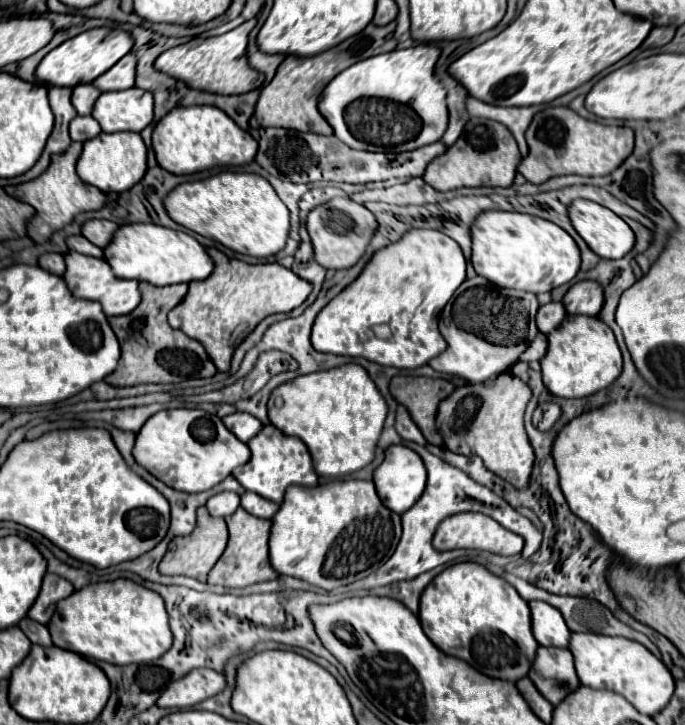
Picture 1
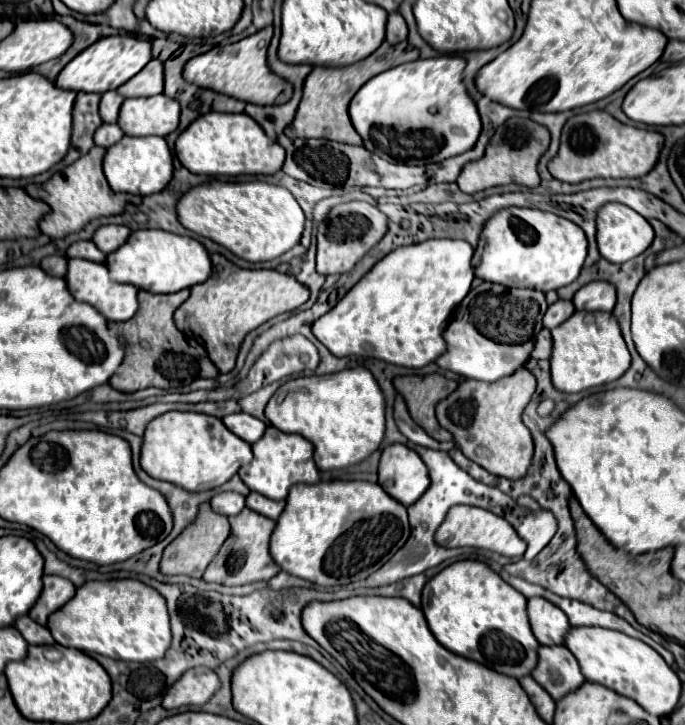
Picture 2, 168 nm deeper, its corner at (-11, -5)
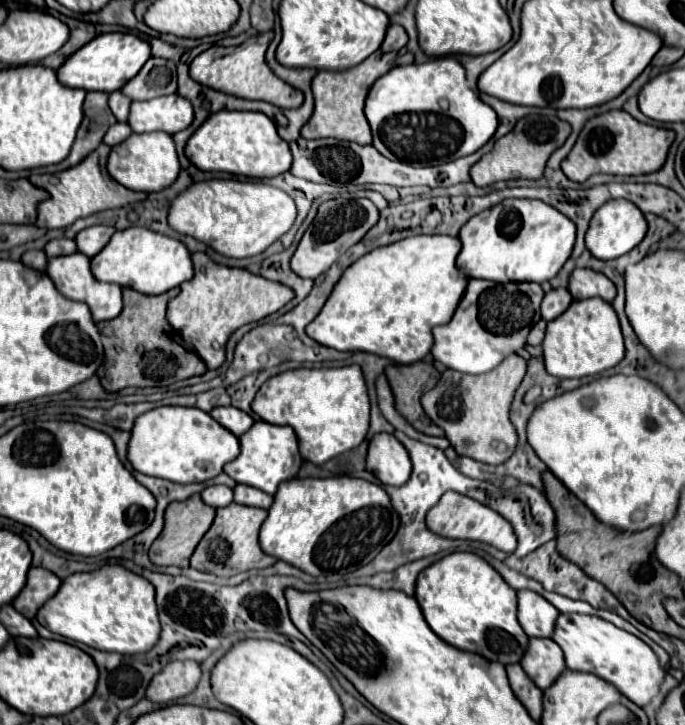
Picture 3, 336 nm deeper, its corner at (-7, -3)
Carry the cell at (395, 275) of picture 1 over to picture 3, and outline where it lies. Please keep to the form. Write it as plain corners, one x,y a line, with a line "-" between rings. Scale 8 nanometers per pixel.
411,236
371,250
343,272
343,278
333,288
327,306
323,306
319,318
307,326
307,336
339,352
361,350
389,358
397,364
413,364
423,360
433,346
431,328
451,320
451,314
455,312
455,306
467,286
467,276
455,266
459,252
461,240
455,236

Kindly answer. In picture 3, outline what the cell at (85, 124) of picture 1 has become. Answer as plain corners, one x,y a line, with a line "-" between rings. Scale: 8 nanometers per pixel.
115,122
115,124
107,130
107,134
103,136
103,144
107,144
107,146
121,144
125,138
131,136
131,132
133,132
133,130
131,130
125,122

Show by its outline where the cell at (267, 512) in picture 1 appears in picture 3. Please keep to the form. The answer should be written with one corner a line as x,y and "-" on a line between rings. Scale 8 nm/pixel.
237,484
233,492
235,492
235,502
237,502
237,504
255,506
255,508
265,508
265,510
269,510
271,504
273,504
273,496
263,494
261,490
255,490
253,486

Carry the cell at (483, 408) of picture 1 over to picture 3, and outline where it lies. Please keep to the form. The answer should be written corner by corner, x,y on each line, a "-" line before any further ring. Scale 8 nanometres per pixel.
517,354
507,356
495,370
479,376
445,370
439,384
423,394
423,410
445,430
447,440
459,456
499,466
501,462
507,462
517,448
517,430
509,420
509,410
525,370
527,364

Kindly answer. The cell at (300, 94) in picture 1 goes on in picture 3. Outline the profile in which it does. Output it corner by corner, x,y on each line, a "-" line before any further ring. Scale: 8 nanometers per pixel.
377,50
355,68
349,68
343,72
319,70
311,84
315,108
309,122
301,128
301,136
303,138
337,138
337,140
351,140
357,144
371,144
371,130
363,114
363,102
371,84
379,76
383,76
387,70
391,70
395,62
397,62
397,52

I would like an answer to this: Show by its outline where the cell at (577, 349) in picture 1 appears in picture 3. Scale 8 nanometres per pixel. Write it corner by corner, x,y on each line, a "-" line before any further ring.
601,298
575,300
567,312
547,324
547,334
543,340
545,368
555,378
583,378
597,376
613,366
617,366
625,356
623,334
611,304

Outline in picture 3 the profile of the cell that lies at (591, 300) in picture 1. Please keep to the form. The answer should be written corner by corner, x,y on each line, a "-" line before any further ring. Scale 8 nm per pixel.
575,268
571,274
569,292
571,292
573,300
585,300
585,298
599,296
605,302
613,302
615,294
617,294
615,284
609,282
607,276
593,272
593,270
581,270
581,268

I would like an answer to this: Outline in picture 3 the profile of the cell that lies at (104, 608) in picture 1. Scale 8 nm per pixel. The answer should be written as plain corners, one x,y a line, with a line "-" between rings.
103,566
97,572
67,576
59,594
39,608
37,620
63,638
119,654
143,654
151,650
161,632
153,586
123,566

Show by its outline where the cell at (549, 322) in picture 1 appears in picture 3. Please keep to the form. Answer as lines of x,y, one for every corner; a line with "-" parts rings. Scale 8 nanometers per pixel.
557,288
557,290
551,290
545,294
543,298
543,304
541,304
541,316
545,322
551,322
555,320
557,316
561,316
569,304
573,302
571,294
567,288

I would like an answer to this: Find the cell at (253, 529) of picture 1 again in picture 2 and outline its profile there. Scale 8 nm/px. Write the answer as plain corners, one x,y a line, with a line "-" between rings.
243,508
239,516
229,518
229,524
231,524
231,536
223,542
223,548
219,548
215,560
211,560
211,564
207,566
203,580
225,586
241,586
241,584
273,578
281,570
269,554
269,538
275,528
275,520
259,512
253,512
249,508

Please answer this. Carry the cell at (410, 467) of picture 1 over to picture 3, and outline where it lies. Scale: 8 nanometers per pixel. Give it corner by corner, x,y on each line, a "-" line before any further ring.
377,434
369,442
367,470
371,470
383,486
407,484
411,468
409,452
393,434

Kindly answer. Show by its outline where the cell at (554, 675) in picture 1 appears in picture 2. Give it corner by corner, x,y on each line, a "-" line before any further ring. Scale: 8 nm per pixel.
541,646
539,662
531,676
535,676
535,682
539,682
553,700
563,698
585,682
575,656
565,646

